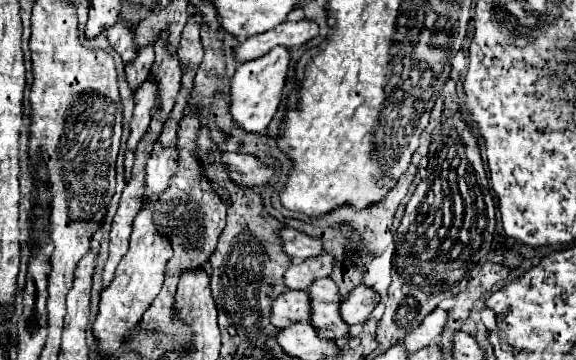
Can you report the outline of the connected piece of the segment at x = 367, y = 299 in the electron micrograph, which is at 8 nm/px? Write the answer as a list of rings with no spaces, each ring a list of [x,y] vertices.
[[[365,285],[355,287],[343,301],[341,301],[341,319],[345,319],[345,323],[349,325],[359,325],[365,323],[373,309],[379,305],[381,295]]]

